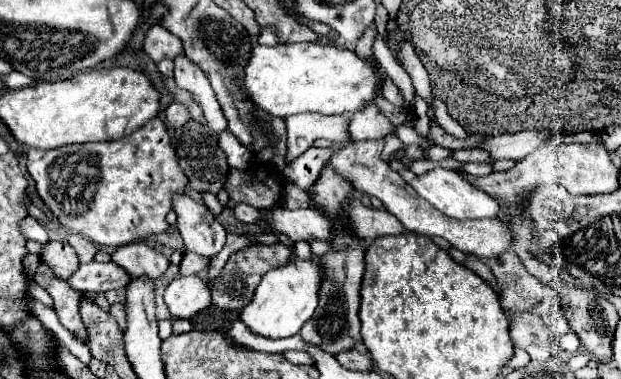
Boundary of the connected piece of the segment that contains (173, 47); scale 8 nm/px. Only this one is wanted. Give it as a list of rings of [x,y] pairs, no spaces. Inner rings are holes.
[[[152,25],[144,39],[144,51],[154,63],[160,63],[162,59],[174,59],[184,51],[182,41],[166,31],[162,25]]]

